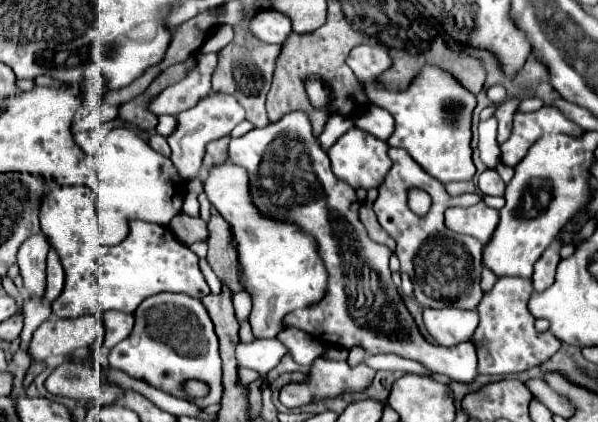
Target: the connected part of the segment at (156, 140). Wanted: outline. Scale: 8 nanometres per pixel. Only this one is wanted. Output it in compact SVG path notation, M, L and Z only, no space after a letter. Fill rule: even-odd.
M153 133L153 135L149 137L149 143L151 143L151 149L155 149L155 151L159 152L165 157L170 156L171 149L167 143L167 139L163 137L163 135L159 135L159 133Z

